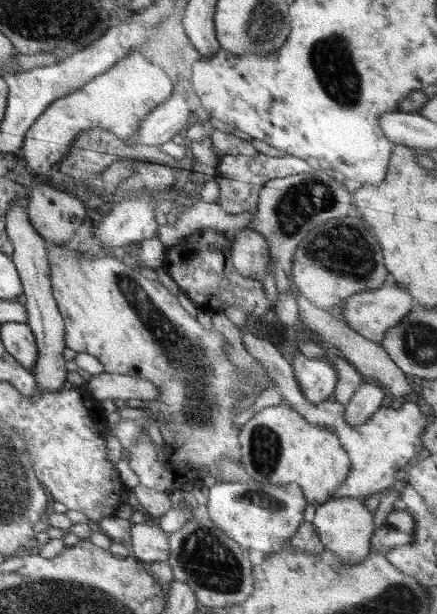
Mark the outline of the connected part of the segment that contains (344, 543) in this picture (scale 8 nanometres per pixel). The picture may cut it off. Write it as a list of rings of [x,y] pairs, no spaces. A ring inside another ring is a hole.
[[[340,497],[328,499],[320,505],[311,522],[322,539],[324,550],[333,553],[337,560],[348,566],[361,563],[370,551],[370,539],[374,533],[374,517],[361,498]]]

